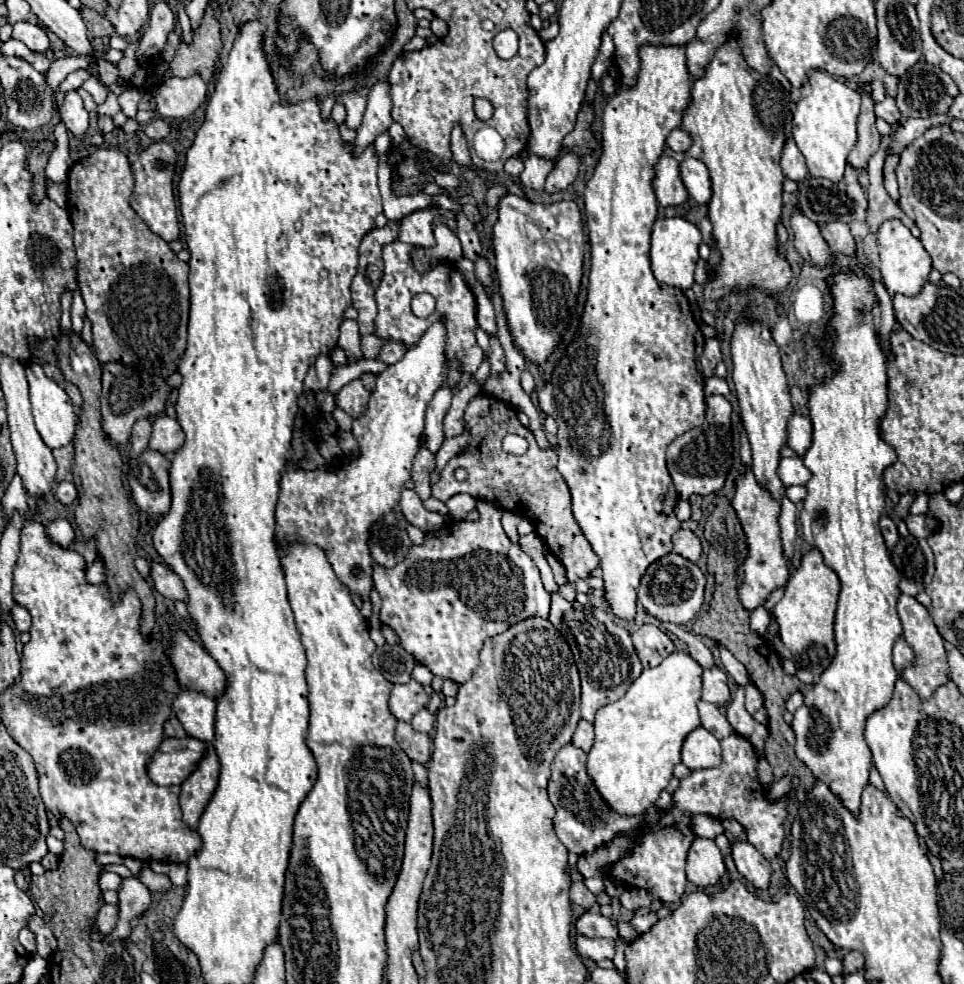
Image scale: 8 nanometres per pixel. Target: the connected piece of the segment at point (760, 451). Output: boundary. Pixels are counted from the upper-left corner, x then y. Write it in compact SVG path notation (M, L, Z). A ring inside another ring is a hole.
M738 323L732 337L732 361L734 361L734 385L740 403L740 417L752 447L752 473L760 487L764 487L776 501L782 501L786 487L778 477L780 451L786 445L786 425L794 413L790 403L790 389L782 371L778 347L766 325L760 323Z

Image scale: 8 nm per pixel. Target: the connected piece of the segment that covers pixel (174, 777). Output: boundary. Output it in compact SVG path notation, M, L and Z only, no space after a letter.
M166 737L148 763L148 775L158 785L180 785L198 767L204 753L206 743L200 739Z

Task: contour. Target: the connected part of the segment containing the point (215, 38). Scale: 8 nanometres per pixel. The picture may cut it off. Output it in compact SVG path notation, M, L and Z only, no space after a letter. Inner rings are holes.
M210 3L204 13L204 21L198 31L194 31L194 43L180 43L174 61L170 63L176 77L188 77L200 73L204 81L210 81L214 75L214 63L220 49L220 3Z

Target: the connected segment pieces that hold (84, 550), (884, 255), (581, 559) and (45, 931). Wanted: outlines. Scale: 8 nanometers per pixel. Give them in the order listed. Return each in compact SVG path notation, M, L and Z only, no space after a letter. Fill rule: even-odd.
M88 539L88 541L76 541L76 543L74 543L74 549L76 549L78 553L84 555L86 567L92 565L92 561L98 557L98 553L96 553L96 541L94 541L94 539Z
M888 219L878 229L878 251L880 251L880 271L882 281L890 295L902 293L902 295L916 295L920 293L924 281L928 281L928 273L932 269L932 261L910 229L900 219Z
M484 393L476 395L468 403L464 421L472 433L472 441L466 449L462 449L458 455L454 455L446 463L446 467L440 471L440 479L438 479L438 483L434 483L434 489L432 489L434 497L440 501L448 501L456 493L468 493L476 499L486 499L486 501L494 503L496 507L498 505L502 505L502 507L514 505L508 509L518 511L524 517L528 517L530 523L534 525L536 533L544 539L550 553L556 555L558 561L566 567L568 583L560 587L560 595L574 601L574 597L576 597L574 581L578 577L586 579L590 575L590 571L598 567L598 557L596 557L596 553L592 553L592 547L588 545L584 533L580 531L580 527L572 515L568 485L556 469L556 459L558 459L556 449L554 447L540 449L534 435L530 433L530 429L526 429L518 421L516 411L510 405L498 401L490 395L484 395ZM506 433L516 433L516 435L524 437L530 445L528 451L520 457L502 451L502 439ZM458 467L468 471L468 477L464 481L456 481L456 477L454 477L454 471Z
M34 915L34 917L28 921L28 927L30 927L30 929L34 931L34 935L36 935L36 953L38 953L40 957L44 957L44 959L50 959L52 953L56 951L56 939L54 939L48 923L46 923L42 917Z

